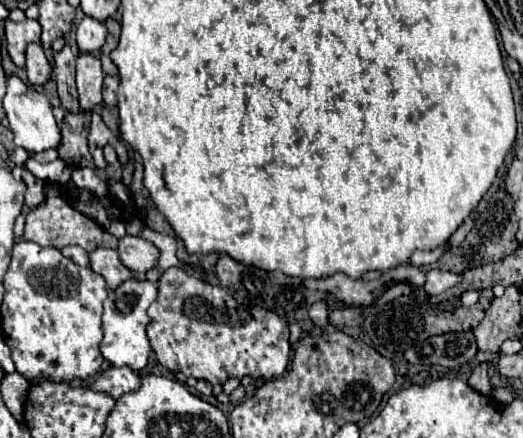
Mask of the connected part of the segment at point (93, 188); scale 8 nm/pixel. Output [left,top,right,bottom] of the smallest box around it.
[72,168,108,198]

